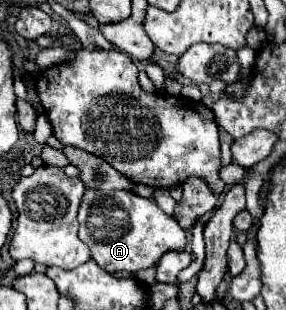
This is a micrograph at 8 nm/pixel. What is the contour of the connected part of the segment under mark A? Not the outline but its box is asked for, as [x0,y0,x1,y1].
[78,190,186,272]

